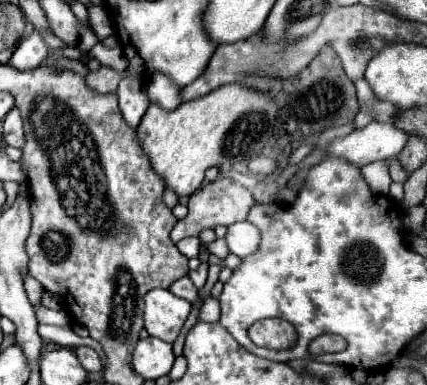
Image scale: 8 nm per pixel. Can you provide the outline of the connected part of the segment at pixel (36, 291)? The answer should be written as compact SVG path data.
M24 272L24 288L26 288L28 300L32 302L34 308L36 308L38 304L42 304L42 292L44 292L44 288L42 288L42 284L40 284L36 278L32 278L28 272Z

